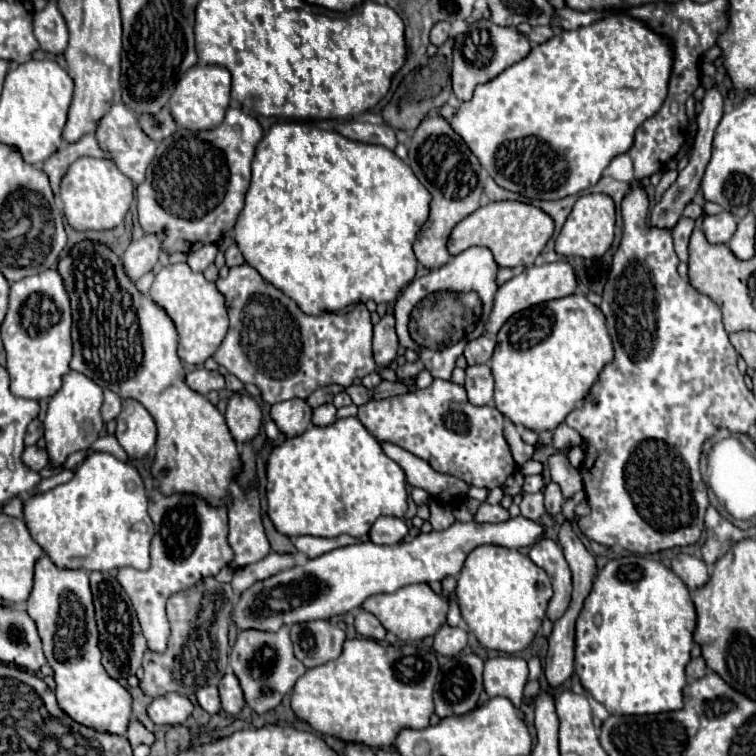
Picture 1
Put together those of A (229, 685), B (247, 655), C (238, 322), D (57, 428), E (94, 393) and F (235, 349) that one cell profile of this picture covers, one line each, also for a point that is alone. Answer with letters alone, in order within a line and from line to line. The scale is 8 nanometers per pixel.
A
B
C F
D E

